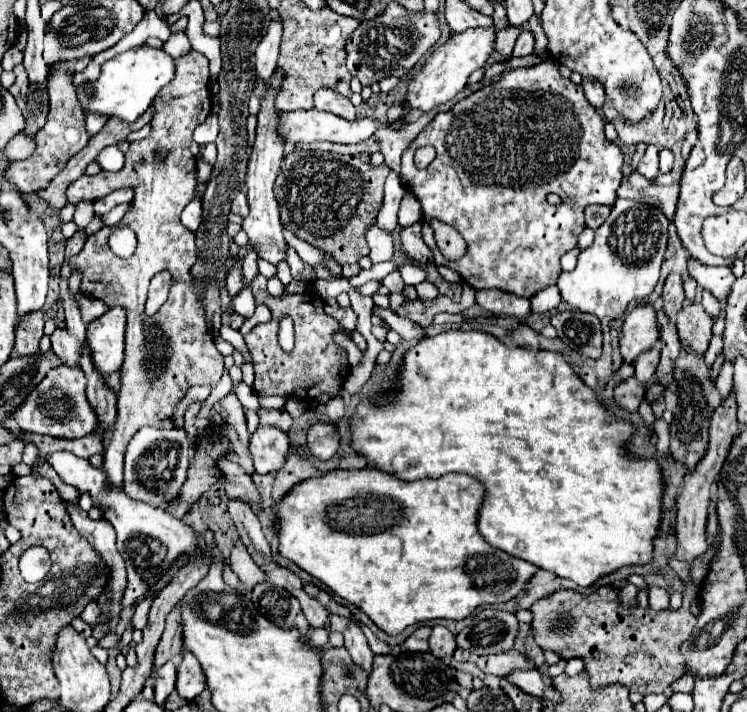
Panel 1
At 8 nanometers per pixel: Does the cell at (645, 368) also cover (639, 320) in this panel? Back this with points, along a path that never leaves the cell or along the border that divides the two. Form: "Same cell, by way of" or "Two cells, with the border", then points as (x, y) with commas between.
Two cells, with the border (634, 363), (635, 360), (637, 360), (637, 358), (645, 350), (650, 350), (651, 348), (654, 348), (656, 345), (659, 345)

